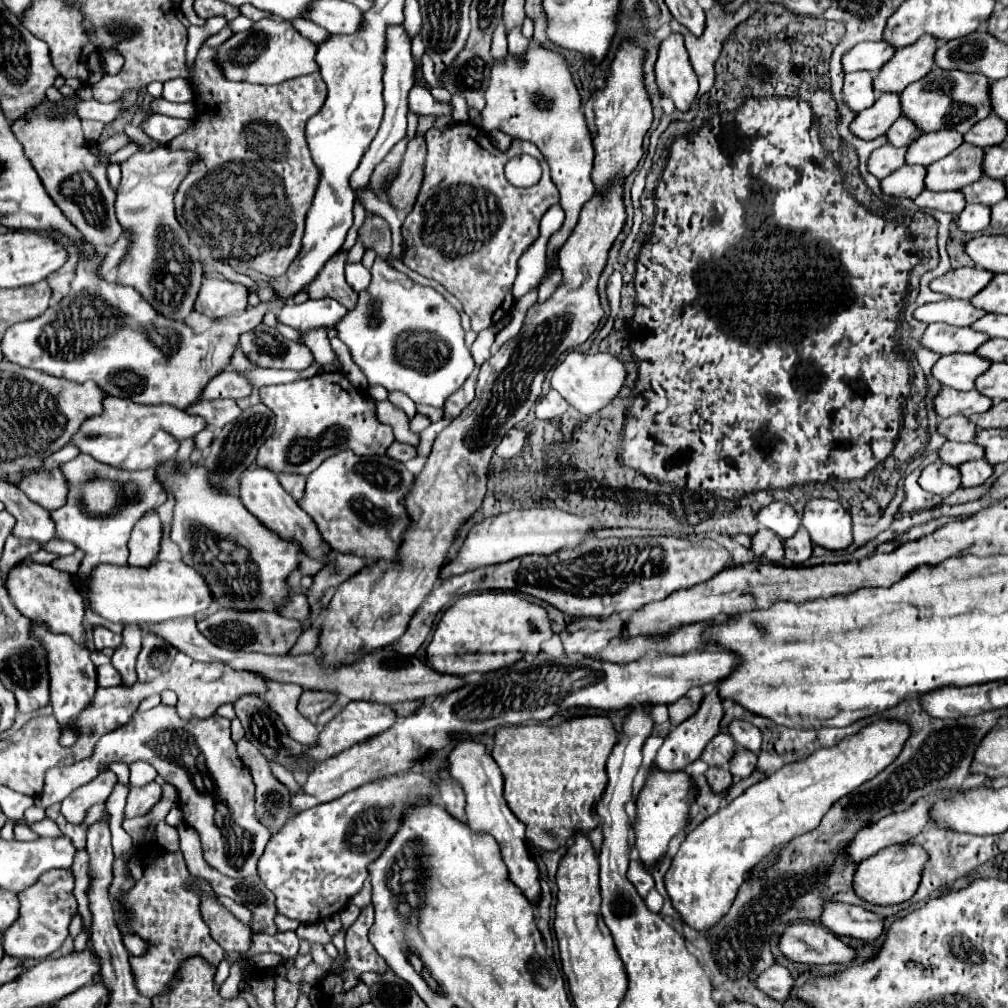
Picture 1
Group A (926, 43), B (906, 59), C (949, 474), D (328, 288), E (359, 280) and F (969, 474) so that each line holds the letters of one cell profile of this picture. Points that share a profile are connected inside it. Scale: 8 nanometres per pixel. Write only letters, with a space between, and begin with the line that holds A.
A B
C
D
E
F

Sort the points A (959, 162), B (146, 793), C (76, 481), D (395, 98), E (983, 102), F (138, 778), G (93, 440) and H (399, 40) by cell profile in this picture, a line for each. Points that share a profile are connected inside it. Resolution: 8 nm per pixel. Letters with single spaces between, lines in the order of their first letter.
A
B
C
D H
E
F
G

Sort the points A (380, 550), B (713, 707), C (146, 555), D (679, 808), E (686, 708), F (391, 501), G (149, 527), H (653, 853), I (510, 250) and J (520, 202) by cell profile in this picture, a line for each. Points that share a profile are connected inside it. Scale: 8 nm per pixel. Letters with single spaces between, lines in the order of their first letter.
A F
B
C G
D H
E
I J

